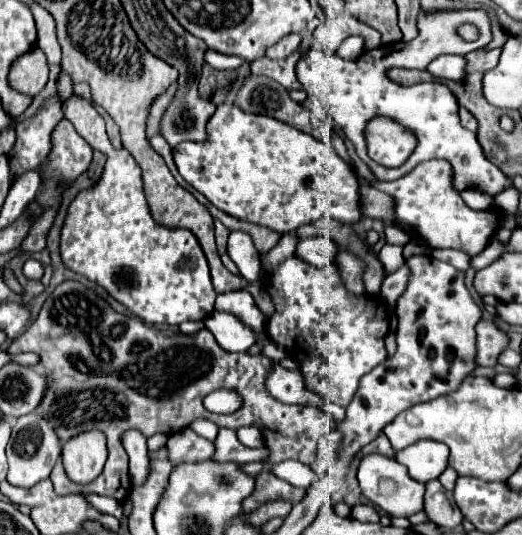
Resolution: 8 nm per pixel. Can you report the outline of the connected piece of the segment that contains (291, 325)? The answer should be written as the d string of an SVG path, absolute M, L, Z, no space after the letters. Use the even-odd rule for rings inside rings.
M291 256L265 276L263 286L275 306L273 316L267 318L267 336L299 362L311 392L345 408L353 400L359 378L387 358L387 308L367 294L351 294L333 262L317 268Z

